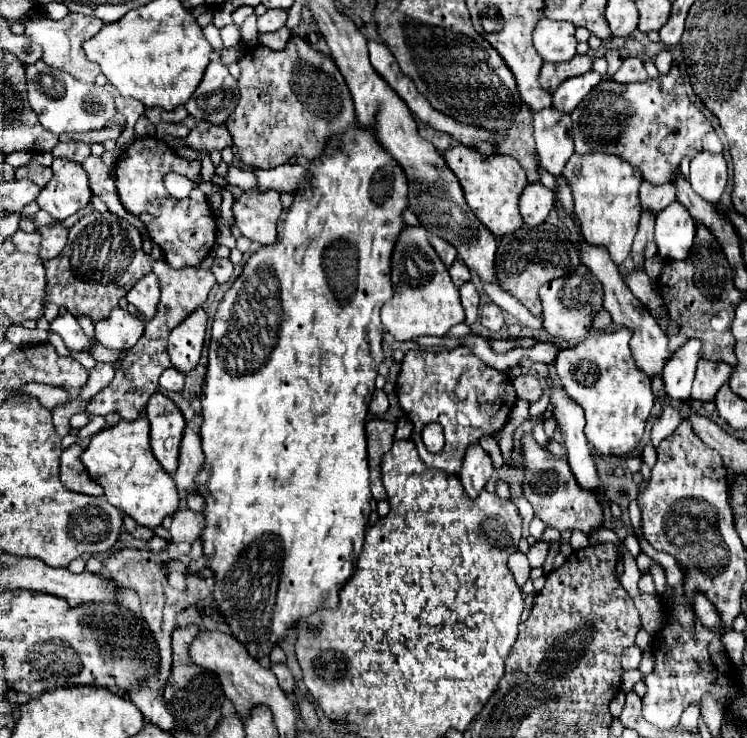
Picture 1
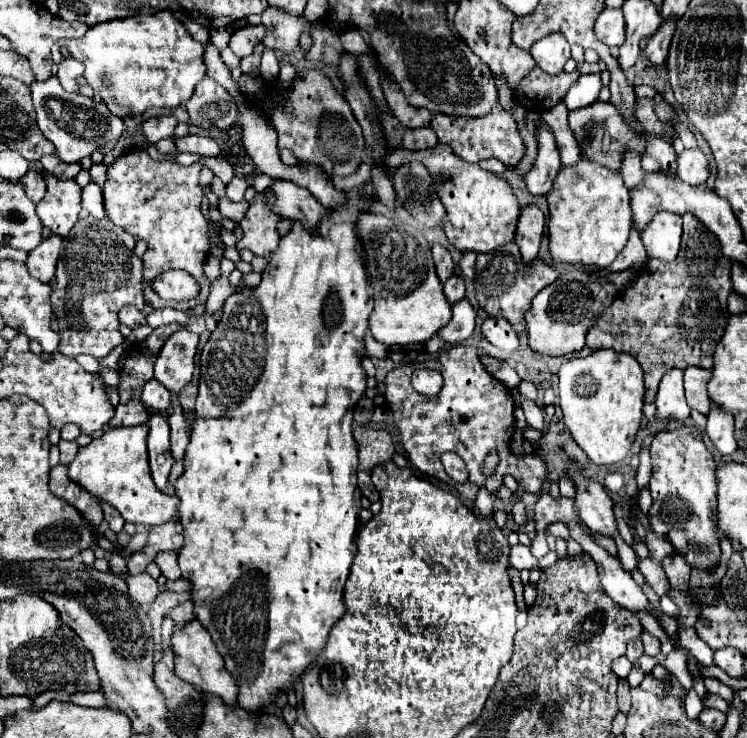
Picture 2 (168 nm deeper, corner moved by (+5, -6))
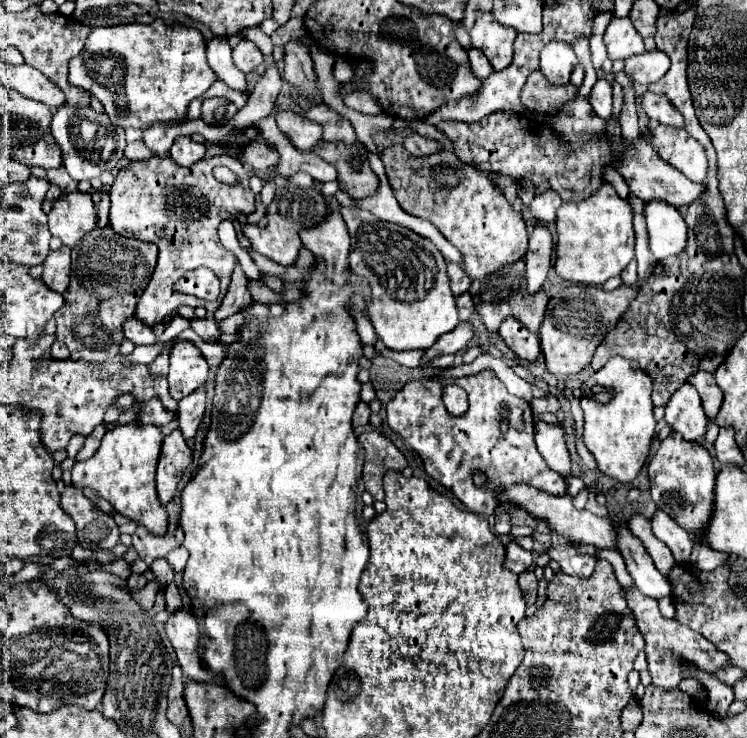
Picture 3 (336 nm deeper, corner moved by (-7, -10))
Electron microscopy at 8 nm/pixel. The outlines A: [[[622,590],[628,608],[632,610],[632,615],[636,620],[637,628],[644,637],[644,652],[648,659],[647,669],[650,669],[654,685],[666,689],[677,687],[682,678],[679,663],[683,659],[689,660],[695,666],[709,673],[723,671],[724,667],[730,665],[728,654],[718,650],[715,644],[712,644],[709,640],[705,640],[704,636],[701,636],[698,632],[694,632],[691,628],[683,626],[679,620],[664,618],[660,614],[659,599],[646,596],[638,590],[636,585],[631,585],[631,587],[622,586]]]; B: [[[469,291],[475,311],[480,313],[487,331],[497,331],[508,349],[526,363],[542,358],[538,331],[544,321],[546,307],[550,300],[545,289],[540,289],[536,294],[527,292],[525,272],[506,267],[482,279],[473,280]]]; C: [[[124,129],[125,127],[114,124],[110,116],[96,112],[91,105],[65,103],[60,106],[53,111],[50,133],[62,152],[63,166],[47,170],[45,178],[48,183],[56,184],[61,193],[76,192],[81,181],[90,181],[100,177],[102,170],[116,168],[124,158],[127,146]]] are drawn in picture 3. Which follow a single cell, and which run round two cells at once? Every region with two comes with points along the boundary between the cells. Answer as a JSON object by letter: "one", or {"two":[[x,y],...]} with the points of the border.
{"A":"one","B":{"two":[[497,330],[498,326],[508,316],[512,316],[529,331],[537,333]]},"C":{"two":[[63,164],[63,168],[67,173],[78,182]]}}

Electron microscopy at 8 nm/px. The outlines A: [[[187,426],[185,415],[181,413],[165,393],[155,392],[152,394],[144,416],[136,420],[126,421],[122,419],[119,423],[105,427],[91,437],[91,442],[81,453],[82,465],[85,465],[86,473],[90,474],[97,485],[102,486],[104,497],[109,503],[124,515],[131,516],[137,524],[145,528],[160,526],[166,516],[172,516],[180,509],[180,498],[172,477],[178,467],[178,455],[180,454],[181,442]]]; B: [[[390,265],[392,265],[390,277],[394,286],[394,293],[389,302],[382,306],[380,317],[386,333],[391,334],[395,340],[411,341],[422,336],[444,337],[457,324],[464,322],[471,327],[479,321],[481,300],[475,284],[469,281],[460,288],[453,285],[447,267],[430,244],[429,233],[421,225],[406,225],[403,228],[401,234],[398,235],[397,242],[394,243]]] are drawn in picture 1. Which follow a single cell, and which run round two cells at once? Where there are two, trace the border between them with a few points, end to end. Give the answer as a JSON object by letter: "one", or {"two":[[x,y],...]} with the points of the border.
{"A":{"two":[[144,414],[149,425],[150,449],[160,465],[171,475]]},"B":{"two":[[458,288],[460,304],[465,314],[464,322]]}}

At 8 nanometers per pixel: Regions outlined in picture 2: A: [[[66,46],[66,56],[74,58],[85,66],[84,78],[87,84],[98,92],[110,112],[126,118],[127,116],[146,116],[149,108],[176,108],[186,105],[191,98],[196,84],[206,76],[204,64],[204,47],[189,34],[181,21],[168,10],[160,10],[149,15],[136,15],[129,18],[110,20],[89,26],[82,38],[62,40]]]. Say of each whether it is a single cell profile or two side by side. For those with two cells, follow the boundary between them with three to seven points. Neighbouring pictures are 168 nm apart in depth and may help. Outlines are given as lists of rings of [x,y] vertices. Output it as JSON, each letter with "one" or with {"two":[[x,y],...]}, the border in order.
{"A":"one"}

